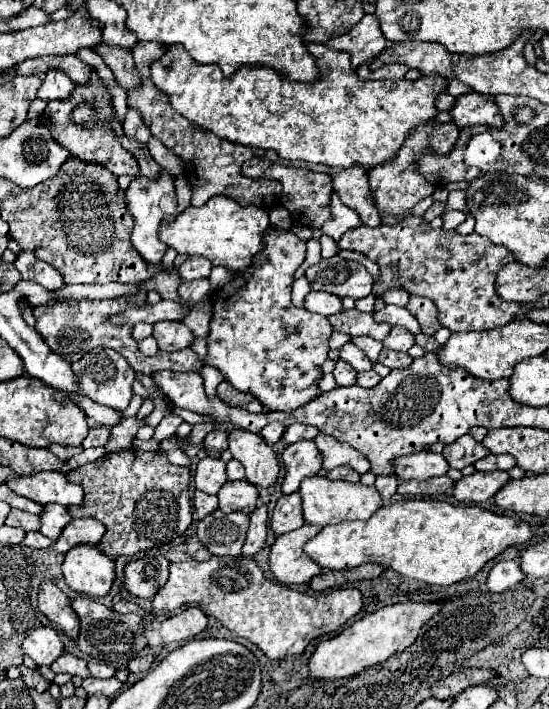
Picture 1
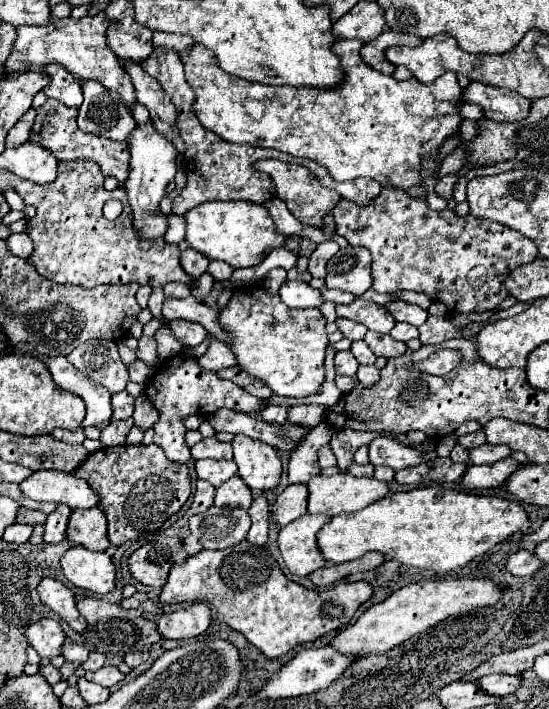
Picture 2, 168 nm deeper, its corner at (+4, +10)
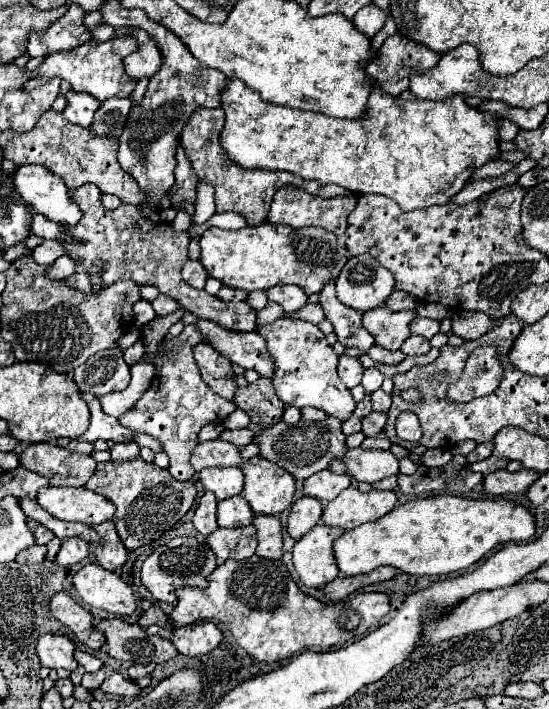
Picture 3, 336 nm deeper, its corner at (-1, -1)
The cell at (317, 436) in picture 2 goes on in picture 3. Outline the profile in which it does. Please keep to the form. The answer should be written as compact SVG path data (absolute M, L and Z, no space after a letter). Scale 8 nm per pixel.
M318 471L310 479L304 481L304 493L328 503L348 485L350 485L350 477L336 475L332 471Z

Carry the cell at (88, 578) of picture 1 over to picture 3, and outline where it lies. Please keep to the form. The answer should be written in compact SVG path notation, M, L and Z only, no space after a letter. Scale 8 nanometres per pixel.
M96 563L84 565L74 575L74 587L92 609L104 609L118 617L128 617L136 611L136 597L130 585L118 573L106 571Z

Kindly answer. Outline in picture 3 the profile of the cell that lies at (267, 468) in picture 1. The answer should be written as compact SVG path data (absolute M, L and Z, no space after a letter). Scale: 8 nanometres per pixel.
M254 457L242 465L246 483L242 497L256 515L276 515L286 511L294 499L294 477L282 467Z

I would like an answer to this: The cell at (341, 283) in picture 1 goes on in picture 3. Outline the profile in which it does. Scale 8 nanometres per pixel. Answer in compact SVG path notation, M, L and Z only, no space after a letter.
M368 253L350 257L342 275L336 279L338 299L358 311L370 311L384 305L392 291L392 273Z

